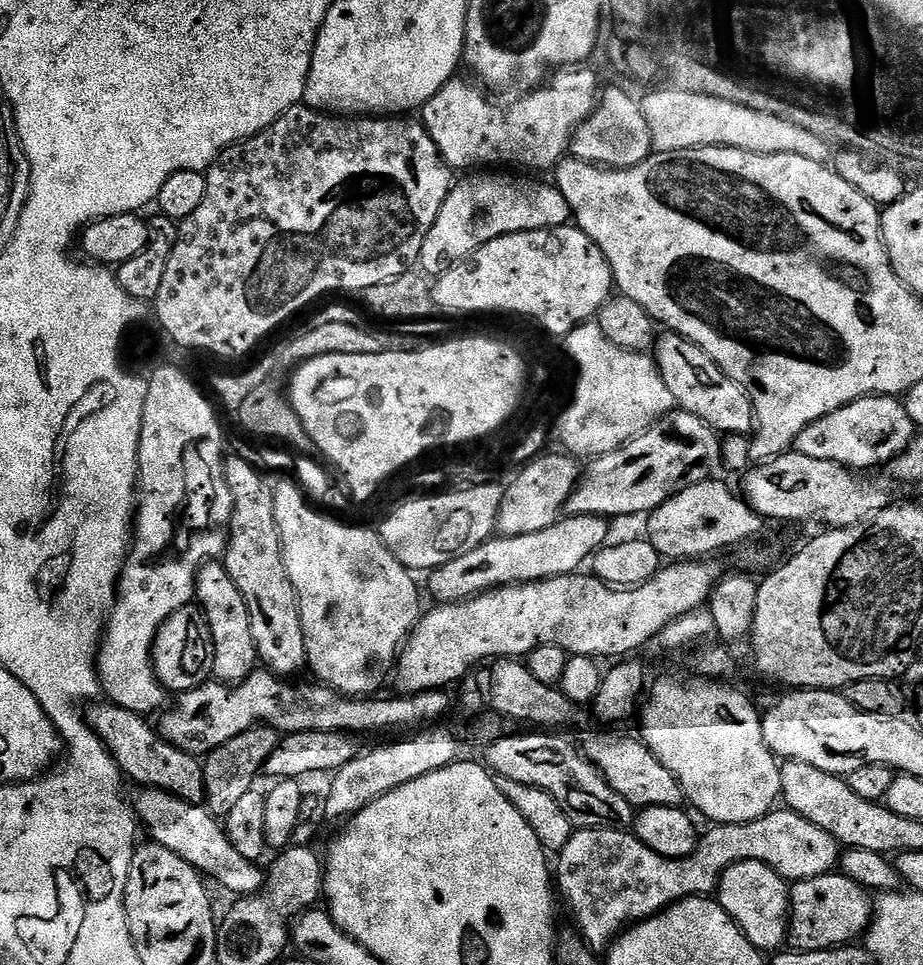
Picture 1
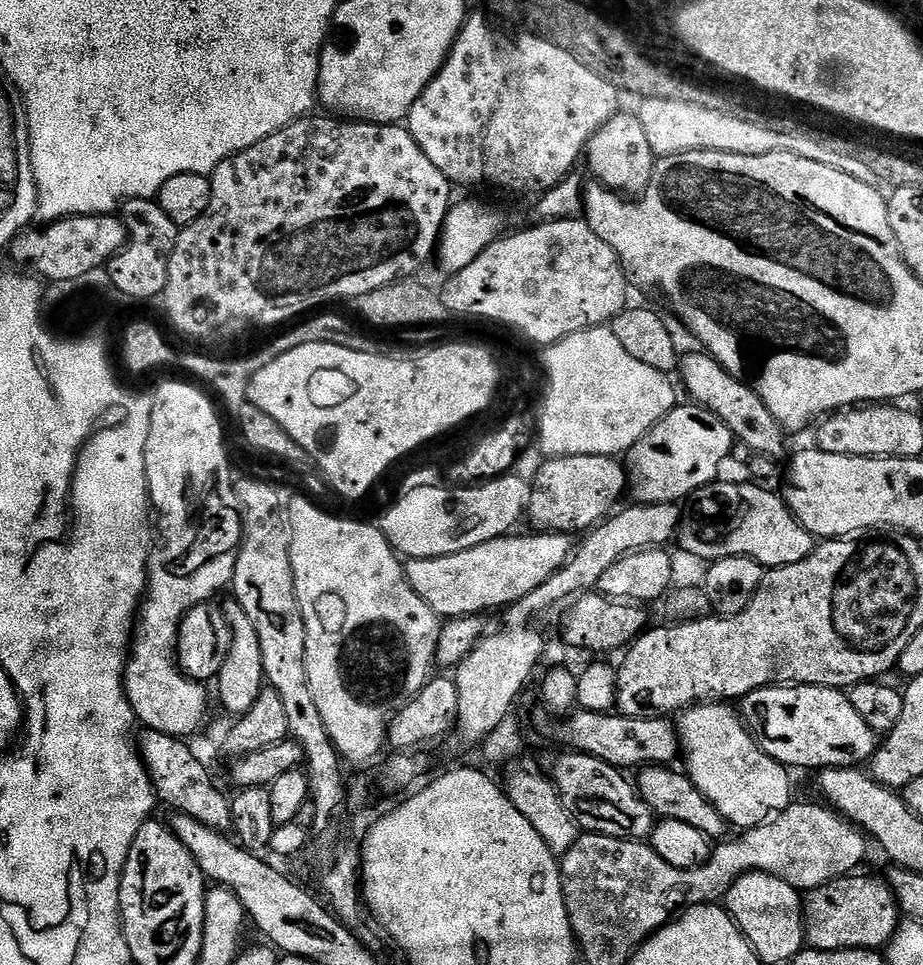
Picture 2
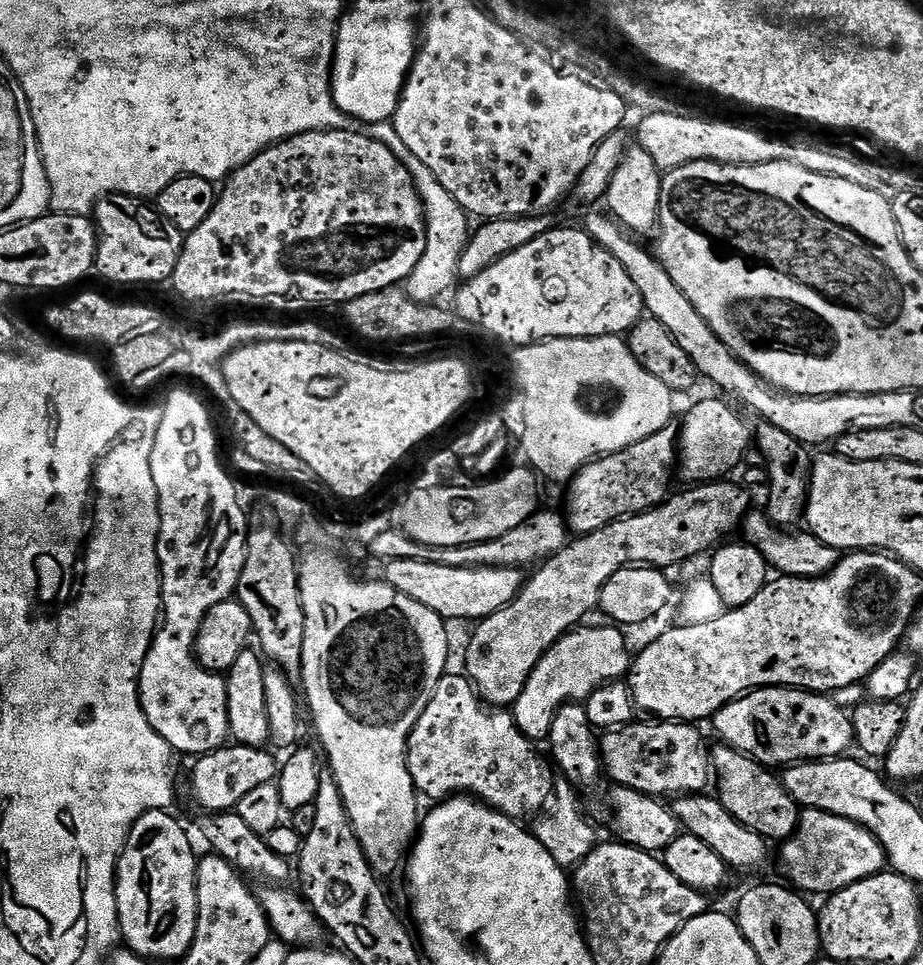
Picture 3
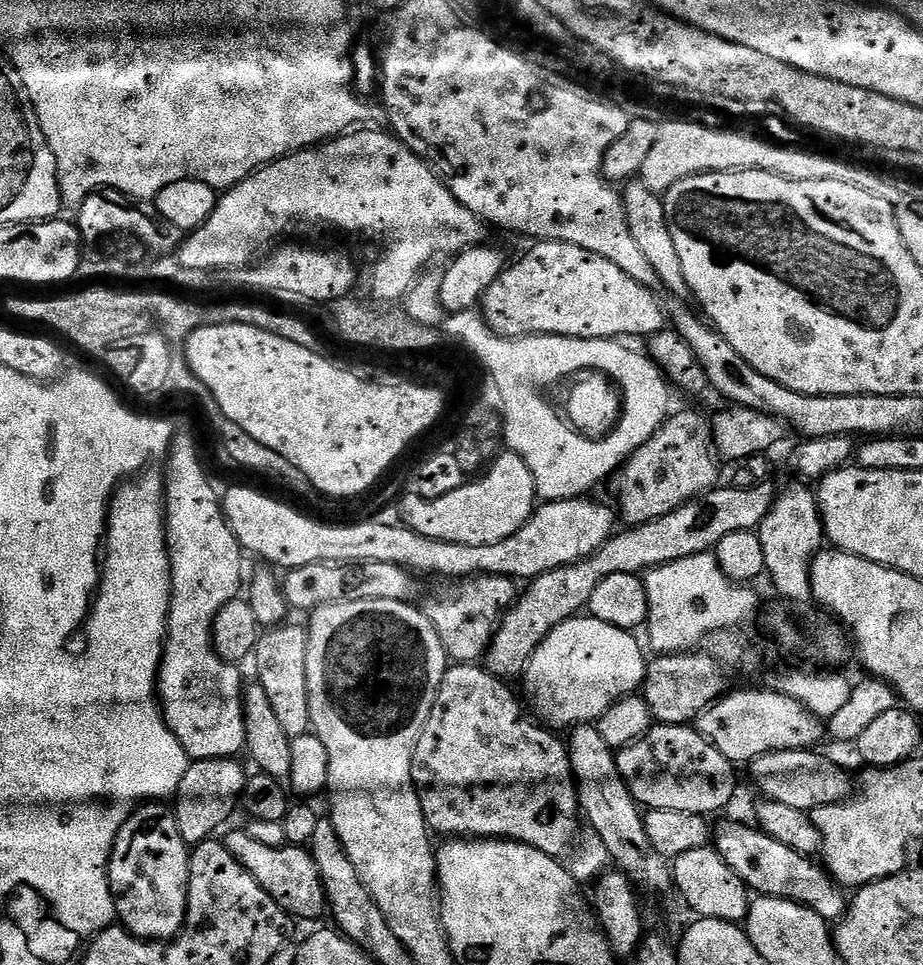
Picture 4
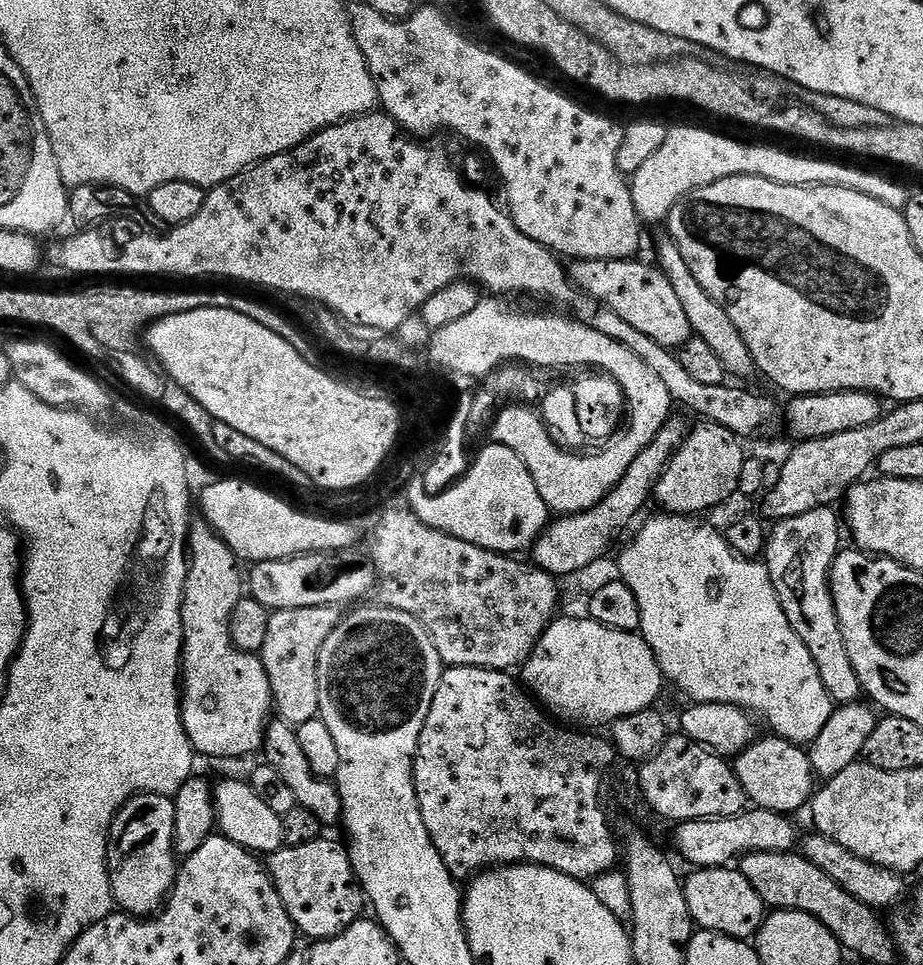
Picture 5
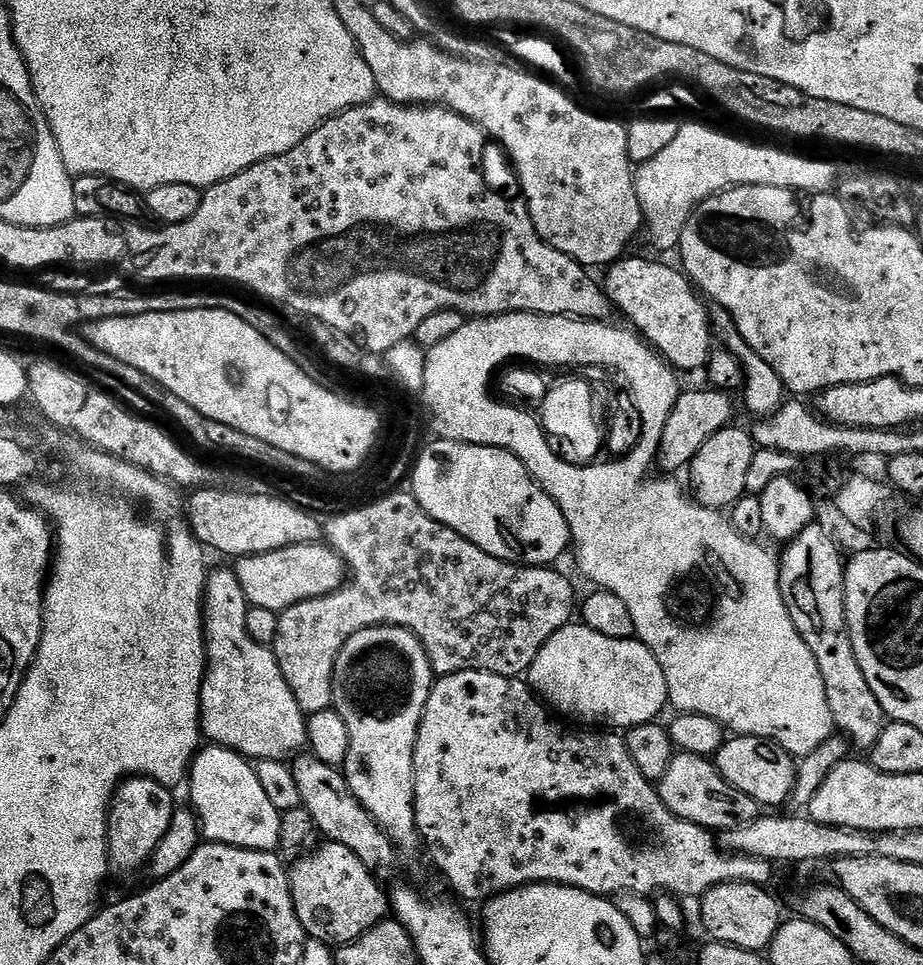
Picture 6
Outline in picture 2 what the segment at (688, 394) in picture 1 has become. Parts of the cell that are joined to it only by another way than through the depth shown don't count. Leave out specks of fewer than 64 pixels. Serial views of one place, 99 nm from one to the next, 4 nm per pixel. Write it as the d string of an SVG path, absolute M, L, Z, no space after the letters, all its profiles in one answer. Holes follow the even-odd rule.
M697 350L689 356L685 355L678 365L678 377L684 383L691 399L700 407L710 410L730 429L733 437L739 443L750 446L750 450L757 456L769 456L772 460L780 460L787 450L788 444L783 440L782 429L779 422L770 414L766 402L750 390L740 380L728 375L728 371L710 355Z

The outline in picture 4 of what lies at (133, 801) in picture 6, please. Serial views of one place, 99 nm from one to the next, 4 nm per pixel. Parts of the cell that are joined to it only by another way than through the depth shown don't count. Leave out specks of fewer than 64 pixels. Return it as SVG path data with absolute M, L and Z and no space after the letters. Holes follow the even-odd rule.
M148 802L137 807L122 830L118 830L108 863L108 881L119 923L139 940L167 942L180 935L188 913L188 879L192 873L189 859L190 846L182 838L175 811L167 803Z

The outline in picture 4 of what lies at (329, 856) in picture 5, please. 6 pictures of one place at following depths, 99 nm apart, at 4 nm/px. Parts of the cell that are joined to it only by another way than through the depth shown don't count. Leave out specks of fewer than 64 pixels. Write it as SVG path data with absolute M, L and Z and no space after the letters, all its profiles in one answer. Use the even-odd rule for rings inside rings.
M246 830L232 832L228 837L223 837L223 844L228 847L230 854L254 874L254 882L278 902L278 906L283 912L287 912L289 917L300 920L316 920L320 915L325 915L326 901L324 898L324 883L318 872L318 866L311 851L304 846L264 846L258 842Z

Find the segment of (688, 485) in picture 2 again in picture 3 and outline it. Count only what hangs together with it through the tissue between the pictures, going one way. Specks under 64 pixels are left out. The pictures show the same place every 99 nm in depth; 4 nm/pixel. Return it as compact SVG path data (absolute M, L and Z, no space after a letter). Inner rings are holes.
M727 399L700 400L684 416L684 424L679 425L678 472L688 482L716 482L727 472L744 464L744 455L753 447L754 432L748 424L735 412Z

